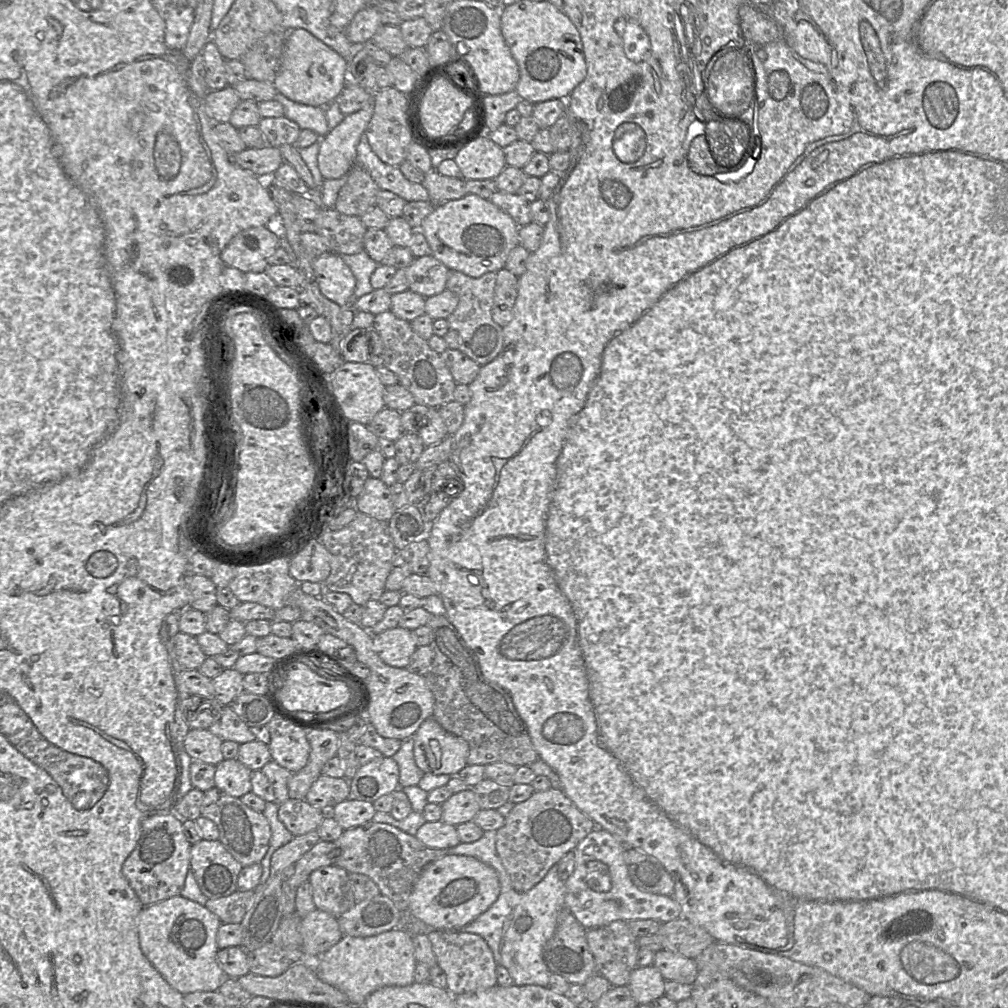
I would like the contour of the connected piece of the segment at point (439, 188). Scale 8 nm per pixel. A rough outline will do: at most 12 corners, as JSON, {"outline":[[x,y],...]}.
{"outline":[[432,169],[422,184],[439,205],[465,196],[462,177]]}

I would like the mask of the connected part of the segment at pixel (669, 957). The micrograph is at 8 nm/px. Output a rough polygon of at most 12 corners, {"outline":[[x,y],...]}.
{"outline":[[664,949],[653,965],[666,981],[692,985],[695,959]]}

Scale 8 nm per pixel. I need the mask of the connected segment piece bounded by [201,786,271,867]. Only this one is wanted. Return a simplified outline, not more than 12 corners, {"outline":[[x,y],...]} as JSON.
{"outline":[[215,786],[201,816],[243,867],[260,863],[271,829],[263,812]]}

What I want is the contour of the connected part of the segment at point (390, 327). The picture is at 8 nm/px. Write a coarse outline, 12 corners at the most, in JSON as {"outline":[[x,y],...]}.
{"outline":[[389,310],[372,327],[384,366],[415,404],[440,408],[456,382],[441,354]]}

